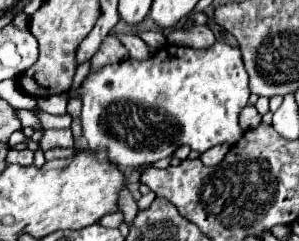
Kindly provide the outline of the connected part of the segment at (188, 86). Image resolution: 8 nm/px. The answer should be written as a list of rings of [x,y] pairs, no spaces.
[[[216,43],[204,51],[166,45],[146,61],[126,59],[106,65],[88,75],[74,93],[82,95],[80,123],[82,137],[86,139],[88,147],[98,153],[108,153],[110,161],[120,167],[138,167],[172,155],[180,145],[190,145],[198,153],[204,153],[220,143],[234,145],[244,133],[238,125],[238,113],[248,105],[250,87],[240,49],[226,43]]]

